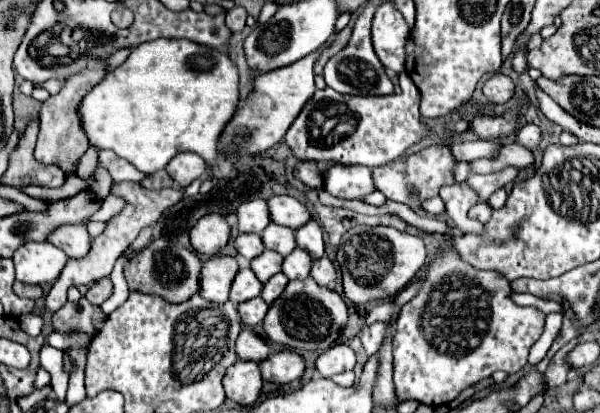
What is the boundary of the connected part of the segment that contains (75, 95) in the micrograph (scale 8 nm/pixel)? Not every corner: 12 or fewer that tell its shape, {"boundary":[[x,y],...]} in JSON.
{"boundary":[[106,65],[66,79],[40,109],[36,161],[66,173],[90,145],[76,105]]}

